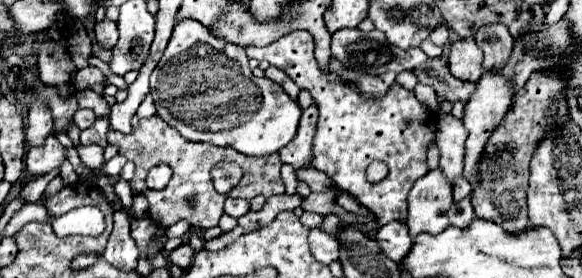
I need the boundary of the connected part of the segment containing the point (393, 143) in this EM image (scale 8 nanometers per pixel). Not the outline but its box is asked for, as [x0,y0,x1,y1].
[246,31,436,225]

